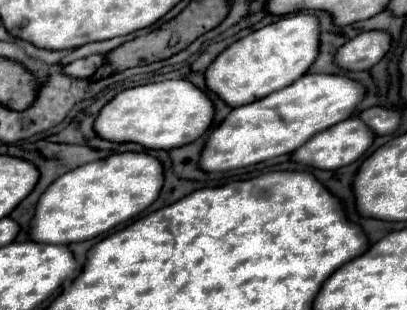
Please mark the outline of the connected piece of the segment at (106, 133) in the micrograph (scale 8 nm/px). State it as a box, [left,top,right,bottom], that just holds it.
[94,79,214,149]

